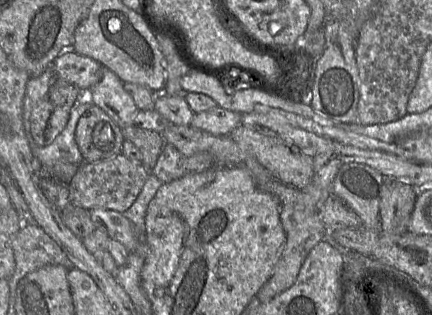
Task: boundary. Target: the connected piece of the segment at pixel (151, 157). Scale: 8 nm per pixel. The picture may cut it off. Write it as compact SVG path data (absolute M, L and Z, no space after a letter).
M134 125L123 128L122 133L126 140L131 141L140 150L141 162L150 173L155 167L165 143L162 134Z

